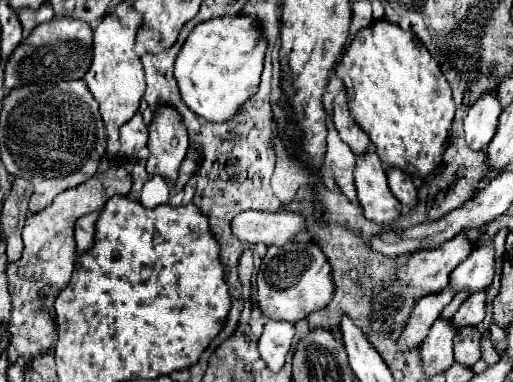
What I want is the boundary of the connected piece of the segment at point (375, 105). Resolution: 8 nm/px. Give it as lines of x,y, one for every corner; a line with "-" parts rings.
381,19
363,27
353,37
351,45
347,47
347,53
335,69
335,77
341,79
345,85
351,119
369,135
379,159
389,165
387,177
393,195
405,205
417,203
417,187
413,185
411,177
425,179
443,165
443,153
449,145
451,121
455,115
451,89
445,75
441,73
437,59
423,47
421,39
413,31
405,31
399,25

